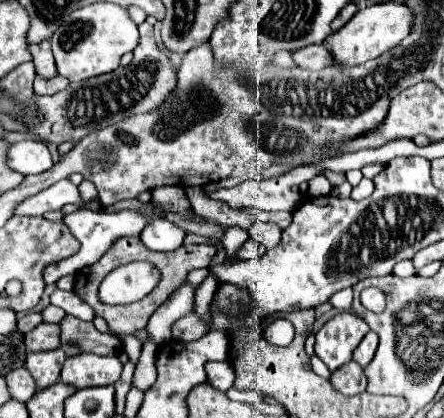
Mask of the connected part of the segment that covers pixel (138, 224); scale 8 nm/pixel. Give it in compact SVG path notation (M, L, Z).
M131 208L131 210L119 210L119 212L95 212L95 210L77 210L73 214L67 214L63 218L63 222L67 224L73 236L81 243L79 252L75 256L71 256L69 260L63 260L61 264L53 264L49 268L45 268L45 282L47 284L55 284L61 276L67 274L77 274L81 268L95 264L113 244L115 238L119 236L139 236L141 230L151 222L151 214L145 214L141 208Z

